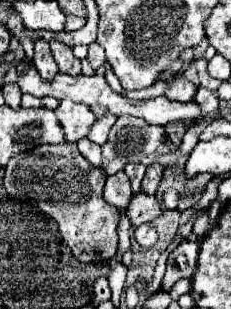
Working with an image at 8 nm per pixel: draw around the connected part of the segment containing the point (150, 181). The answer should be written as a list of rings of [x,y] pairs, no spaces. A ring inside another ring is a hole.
[[[157,163],[149,165],[147,171],[145,171],[145,177],[141,181],[141,191],[147,193],[147,195],[155,195],[161,179],[163,179],[163,167],[157,165]]]

